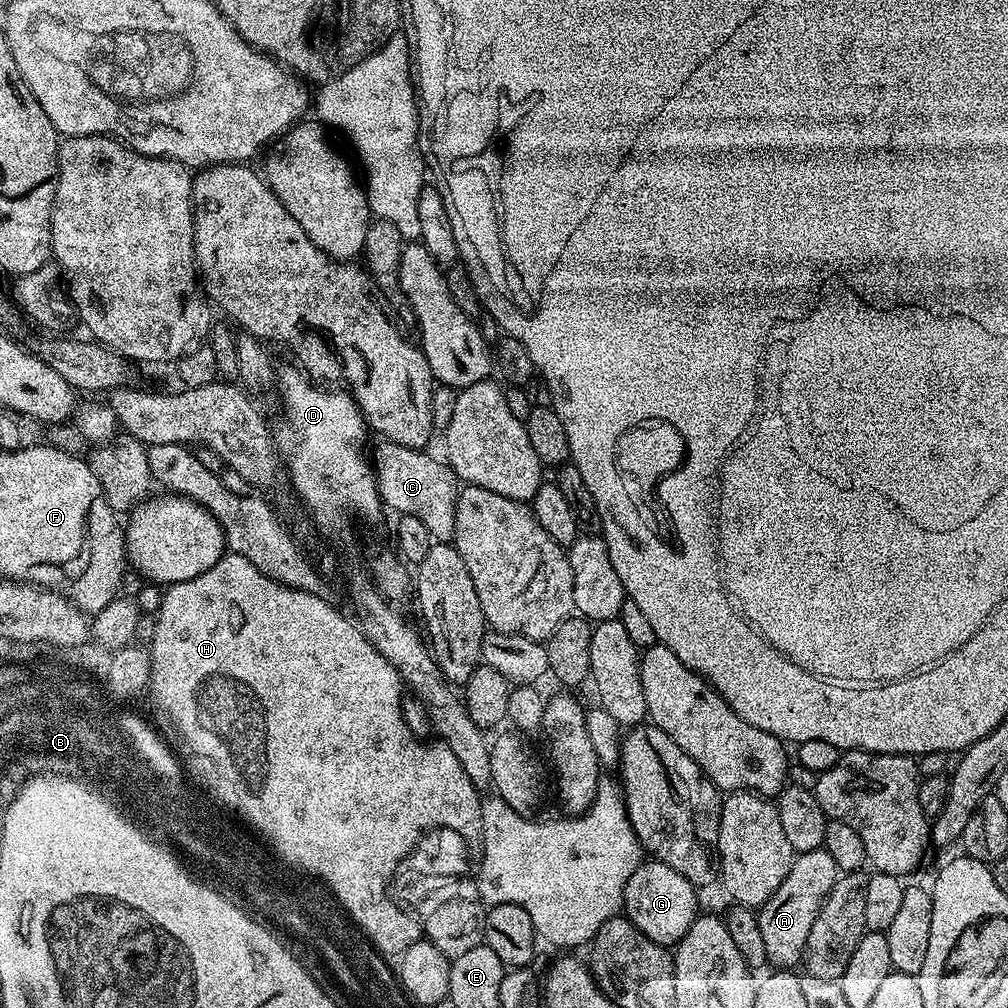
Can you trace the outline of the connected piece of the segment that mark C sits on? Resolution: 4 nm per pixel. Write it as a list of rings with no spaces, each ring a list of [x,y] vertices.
[[[380,442],[374,456],[374,471],[376,485],[380,491],[381,501],[393,508],[393,513],[402,516],[413,516],[426,525],[430,530],[433,541],[451,541],[454,534],[454,516],[456,514],[456,499],[460,493],[461,485],[458,483],[456,473],[448,467],[447,463],[427,456],[427,451],[418,448],[407,448],[387,442]]]

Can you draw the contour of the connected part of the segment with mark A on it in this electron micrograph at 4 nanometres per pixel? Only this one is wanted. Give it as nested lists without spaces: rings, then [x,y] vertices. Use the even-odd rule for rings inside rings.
[[[824,848],[801,852],[793,859],[790,874],[786,874],[782,886],[778,886],[772,897],[758,909],[769,965],[780,970],[792,970],[803,961],[810,926],[814,926],[814,918],[818,918],[818,910],[822,910],[822,902],[830,894],[837,875],[834,859]]]

